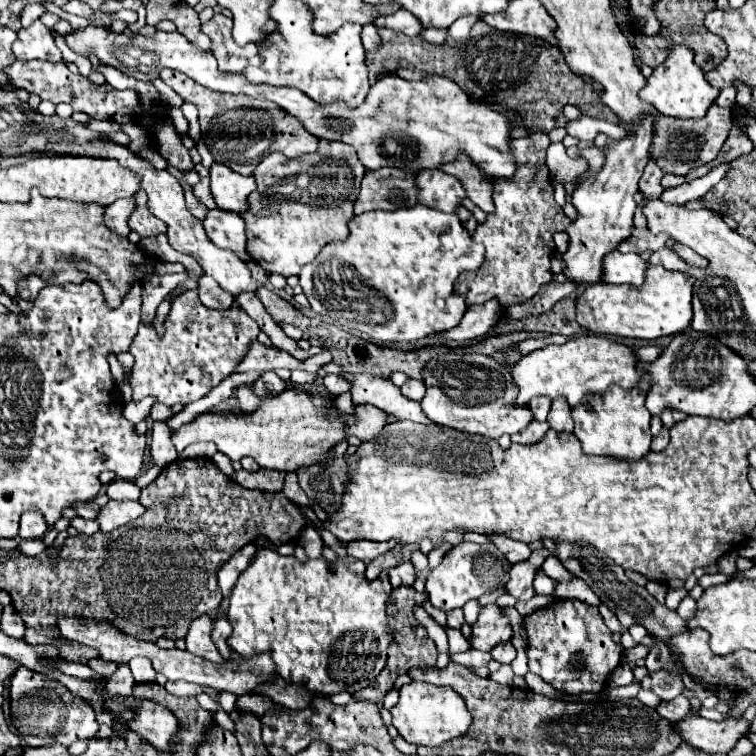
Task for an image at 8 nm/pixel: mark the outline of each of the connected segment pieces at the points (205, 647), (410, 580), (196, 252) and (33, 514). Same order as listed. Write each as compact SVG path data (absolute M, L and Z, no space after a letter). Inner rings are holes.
M203 615L203 617L197 617L191 627L189 627L189 633L185 637L187 641L187 651L197 655L197 657L203 657L207 661L213 661L213 663L221 663L223 661L223 655L217 651L215 643L211 641L211 629L213 629L213 621L209 615Z
M411 562L403 563L388 571L389 580L393 589L400 586L412 586L416 579L416 570L414 577L413 566ZM405 565L405 566L404 566Z
M135 159L137 163L131 165L137 169L137 173L141 175L141 189L147 191L147 197L149 197L149 209L153 211L155 217L159 217L161 221L167 223L167 237L169 237L169 243L173 249L177 249L179 253L185 253L185 255L191 255L193 259L197 259L197 263L203 267L203 271L207 275L211 275L221 289L229 291L233 297L237 297L239 293L243 291L251 291L255 293L259 289L259 285L253 281L251 277L251 271L247 269L247 265L235 255L231 253L229 249L219 249L217 245L213 245L203 229L203 223L199 219L195 219L189 209L185 207L185 197L183 197L183 189L179 185L179 181L169 173L169 171L157 171L151 163L143 161L143 159Z
M25 511L19 521L19 537L21 539L41 539L47 531L47 521L39 511Z

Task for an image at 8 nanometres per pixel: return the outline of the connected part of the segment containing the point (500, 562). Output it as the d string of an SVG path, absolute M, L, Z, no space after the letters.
M461 543L455 545L443 561L429 573L427 577L427 593L433 607L439 607L443 611L451 611L455 607L463 607L469 599L475 599L483 593L493 591L497 585L505 587L509 579L509 561L507 557L493 545L493 543Z

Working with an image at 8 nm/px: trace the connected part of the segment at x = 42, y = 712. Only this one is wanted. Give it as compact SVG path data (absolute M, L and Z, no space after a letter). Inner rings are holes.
M27 667L17 669L17 673L11 679L11 719L23 737L37 735L35 747L39 747L39 743L41 745L51 743L49 737L53 737L53 741L71 745L73 741L81 739L81 735L83 735L83 741L91 739L99 729L93 709L83 699L71 695L69 689L63 685L59 687L49 685L47 677L43 677L41 673L29 671ZM39 737L47 737L47 739L39 739Z

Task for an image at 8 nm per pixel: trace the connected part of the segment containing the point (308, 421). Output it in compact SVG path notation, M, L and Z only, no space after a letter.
M295 385L287 391L283 391L281 395L263 397L259 409L253 411L251 415L227 415L227 417L225 415L215 415L215 413L197 415L193 423L187 423L173 433L173 445L175 445L177 453L181 453L191 443L213 441L217 445L217 449L221 453L225 453L231 461L239 461L241 457L249 455L261 467L279 469L279 471L295 471L303 465L313 465L313 463L327 461L333 447L341 441L347 441L349 437L357 437L359 441L373 441L375 437L379 437L383 433L383 427L389 423L389 415L383 409L379 409L375 405L369 405L369 403L353 405L351 413L343 413L343 415L335 415L335 417L329 417L329 409L337 409L335 401L331 401L329 397L319 395L319 393L309 393L301 385Z

